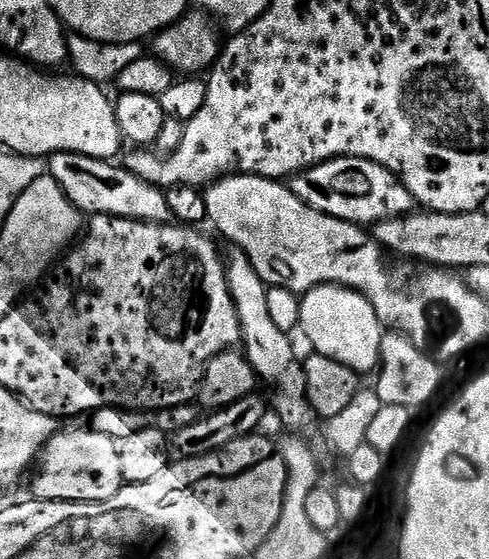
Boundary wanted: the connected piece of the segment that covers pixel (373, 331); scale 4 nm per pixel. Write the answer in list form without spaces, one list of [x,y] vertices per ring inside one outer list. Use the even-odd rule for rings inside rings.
[[[317,286],[301,295],[302,311],[300,312],[300,330],[306,333],[310,341],[310,350],[320,356],[328,356],[348,368],[352,368],[359,376],[373,375],[380,365],[380,344],[384,327],[376,316],[376,308],[357,290],[348,290],[345,286]]]

